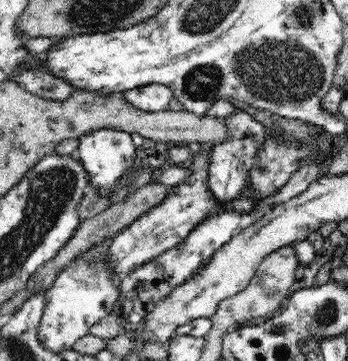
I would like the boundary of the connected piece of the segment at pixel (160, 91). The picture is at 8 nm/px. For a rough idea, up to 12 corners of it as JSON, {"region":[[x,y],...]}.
{"region":[[161,84],[129,89],[123,96],[143,112],[165,111],[174,97]]}

